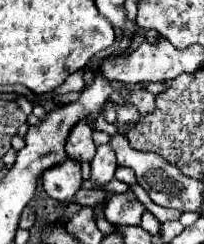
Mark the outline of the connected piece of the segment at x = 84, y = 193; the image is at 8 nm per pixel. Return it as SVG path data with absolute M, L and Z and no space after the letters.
M81 189L77 195L75 195L75 203L79 203L81 207L93 207L93 205L99 205L107 199L105 191L99 191L99 189Z

